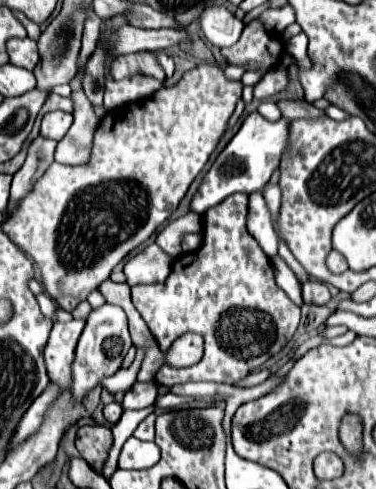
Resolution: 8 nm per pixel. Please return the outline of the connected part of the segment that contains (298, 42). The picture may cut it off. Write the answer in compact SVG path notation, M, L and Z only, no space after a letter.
M298 33L296 37L292 37L288 43L286 43L286 51L292 53L302 65L310 65L308 63L308 55L306 55L306 47L308 47L308 37L304 33Z

